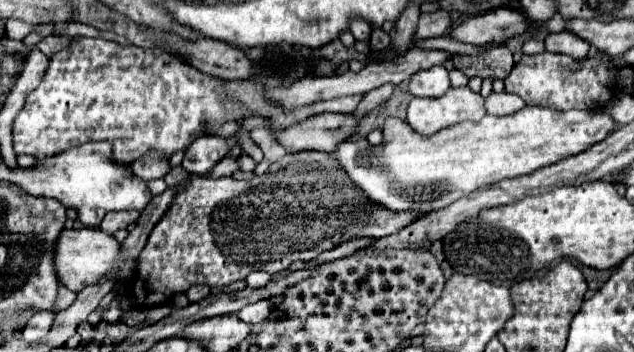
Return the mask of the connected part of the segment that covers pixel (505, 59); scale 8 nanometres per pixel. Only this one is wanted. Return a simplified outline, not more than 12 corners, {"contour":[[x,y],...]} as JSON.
{"contour":[[496,45],[478,55],[454,55],[466,77],[504,79],[512,51]]}

